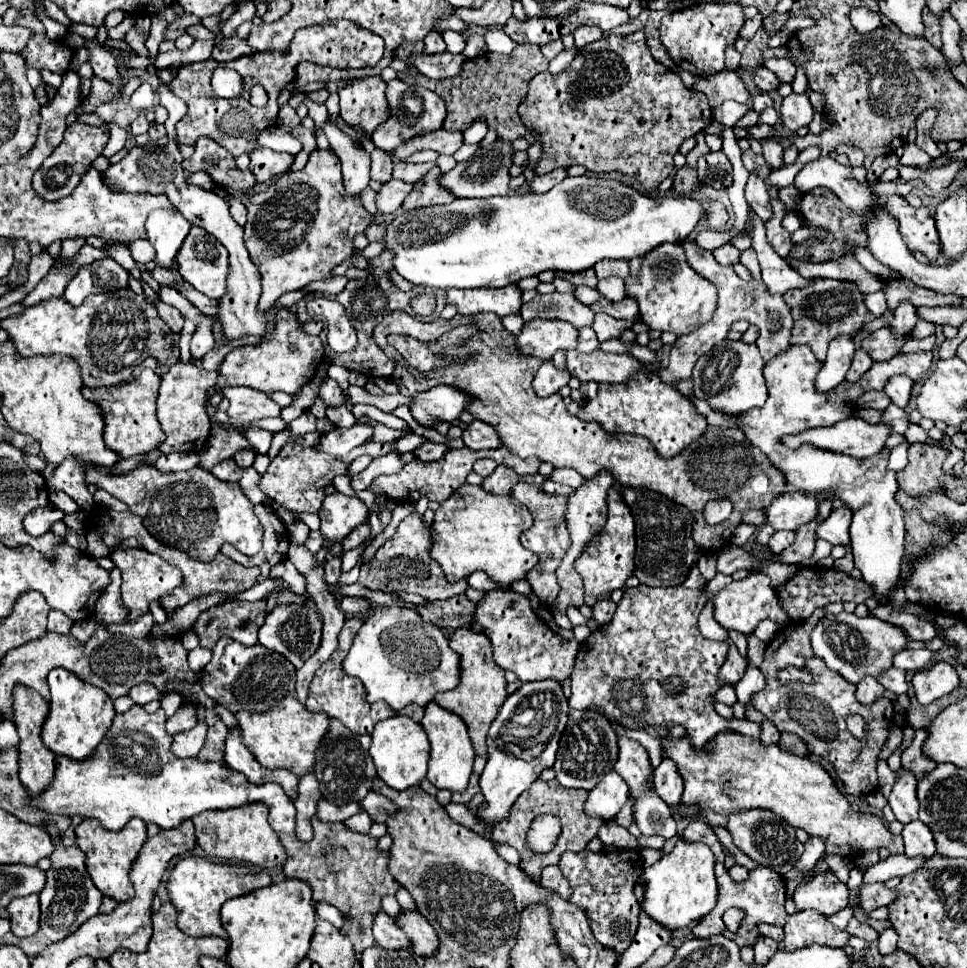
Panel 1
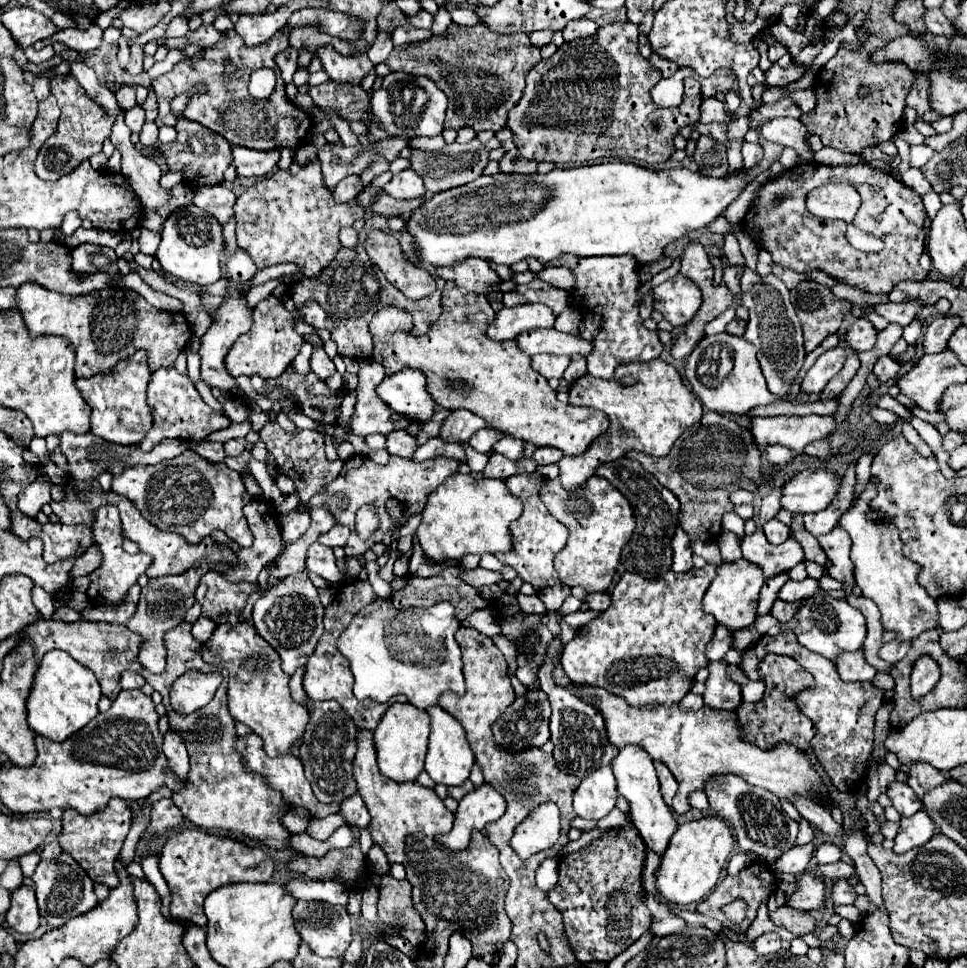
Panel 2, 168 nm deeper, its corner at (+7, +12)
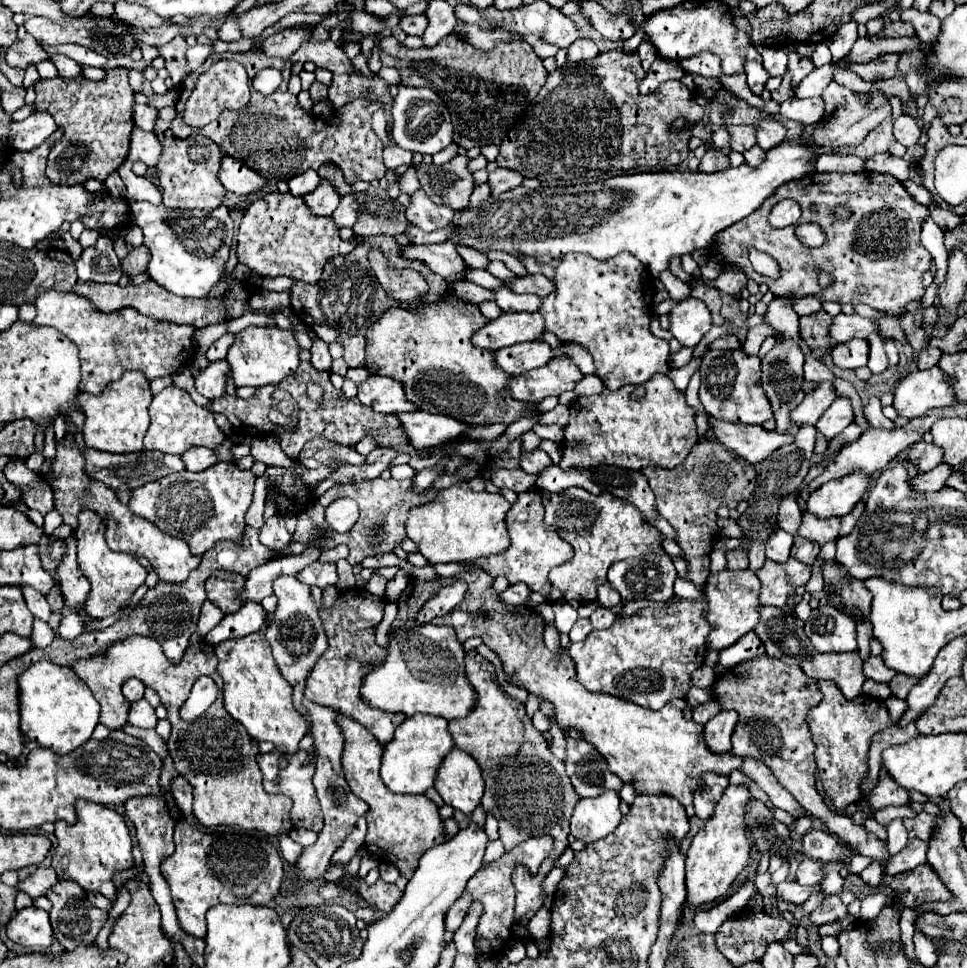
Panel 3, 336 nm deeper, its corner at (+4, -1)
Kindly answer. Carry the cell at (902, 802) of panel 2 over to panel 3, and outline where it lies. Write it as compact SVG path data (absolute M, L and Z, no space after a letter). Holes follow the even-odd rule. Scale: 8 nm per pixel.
M918 812L916 818L914 818L914 834L916 834L920 840L928 840L930 834L932 834L932 828L934 828L934 818L932 818L932 814Z

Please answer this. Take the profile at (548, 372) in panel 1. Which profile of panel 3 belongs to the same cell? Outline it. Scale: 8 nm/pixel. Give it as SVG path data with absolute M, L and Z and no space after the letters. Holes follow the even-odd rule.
M554 350L556 358L542 368L530 370L526 374L514 376L508 384L508 390L516 400L524 402L542 402L546 396L560 396L566 390L572 390L574 384L582 378L582 372L572 364L562 350Z

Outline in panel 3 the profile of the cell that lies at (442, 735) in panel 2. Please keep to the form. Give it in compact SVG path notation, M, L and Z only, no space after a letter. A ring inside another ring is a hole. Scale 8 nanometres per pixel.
M454 746L436 772L434 788L446 804L470 814L476 804L480 804L484 792L484 780L478 762Z

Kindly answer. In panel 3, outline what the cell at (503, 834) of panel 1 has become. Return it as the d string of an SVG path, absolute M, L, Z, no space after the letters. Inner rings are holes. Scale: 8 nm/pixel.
M476 650L466 652L466 678L476 690L476 706L466 718L450 720L448 728L454 744L468 752L482 768L482 778L486 782L482 806L492 812L500 824L498 834L506 850L512 850L524 838L538 834L554 836L554 850L546 858L536 876L530 876L524 866L516 866L512 872L512 884L516 888L516 914L512 934L516 940L528 944L534 936L528 932L530 918L542 908L542 882L546 874L554 868L554 862L568 848L570 816L574 810L574 788L564 770L564 764L550 764L556 758L548 752L546 740L532 726L526 708L516 698L510 698L496 676L496 668Z

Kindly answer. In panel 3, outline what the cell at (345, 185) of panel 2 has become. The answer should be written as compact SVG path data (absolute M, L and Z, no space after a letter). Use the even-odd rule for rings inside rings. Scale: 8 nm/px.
M356 194L342 196L338 208L336 208L334 214L332 214L334 222L336 222L340 228L342 228L342 226L352 228L354 222L356 222L356 216L358 216L358 200L356 200Z

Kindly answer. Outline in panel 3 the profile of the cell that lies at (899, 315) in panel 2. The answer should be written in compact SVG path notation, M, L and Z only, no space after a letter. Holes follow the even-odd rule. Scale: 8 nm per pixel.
M838 314L832 320L832 338L836 342L848 342L852 338L868 338L870 334L878 332L878 324L858 314Z

